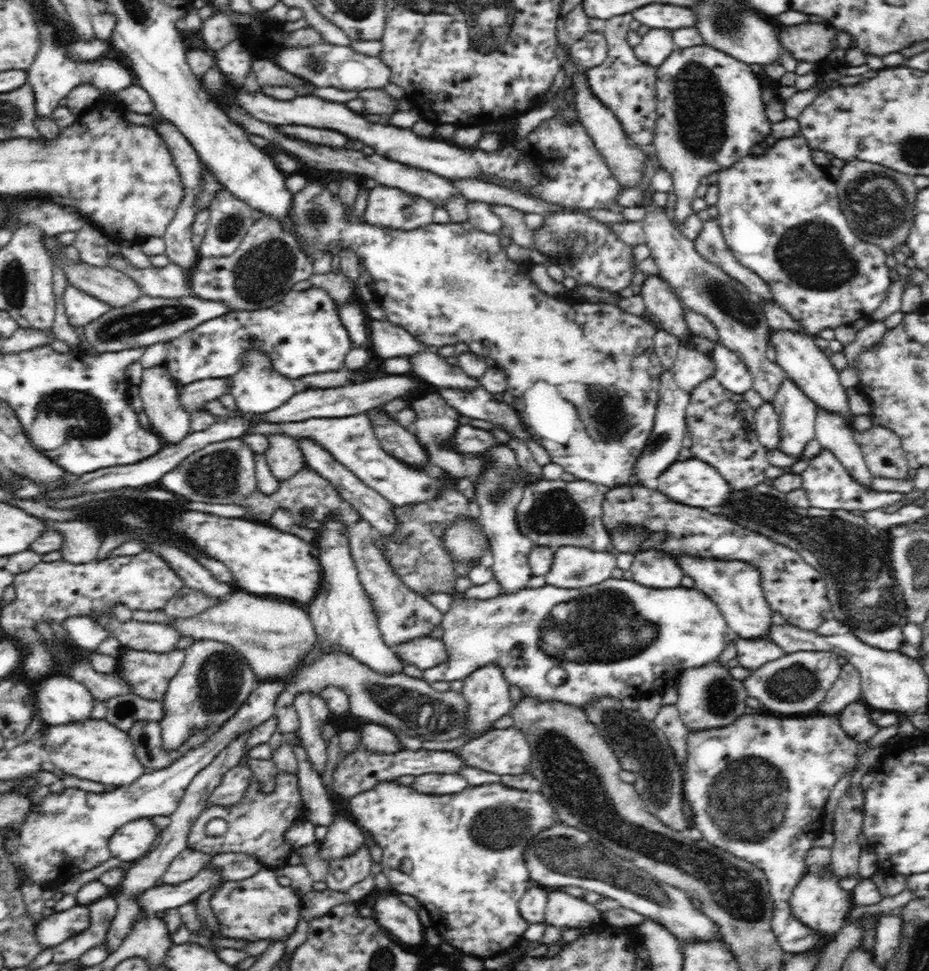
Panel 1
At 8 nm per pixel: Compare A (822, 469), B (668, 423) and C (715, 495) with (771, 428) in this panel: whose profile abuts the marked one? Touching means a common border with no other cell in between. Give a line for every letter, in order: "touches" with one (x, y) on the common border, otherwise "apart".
A: apart
B: apart
C: apart

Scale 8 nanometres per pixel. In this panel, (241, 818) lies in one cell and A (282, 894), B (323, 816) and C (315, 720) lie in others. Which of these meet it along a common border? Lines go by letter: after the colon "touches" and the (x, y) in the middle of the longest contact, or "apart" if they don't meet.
A: touches (268, 867)
B: touches (299, 793)
C: apart

